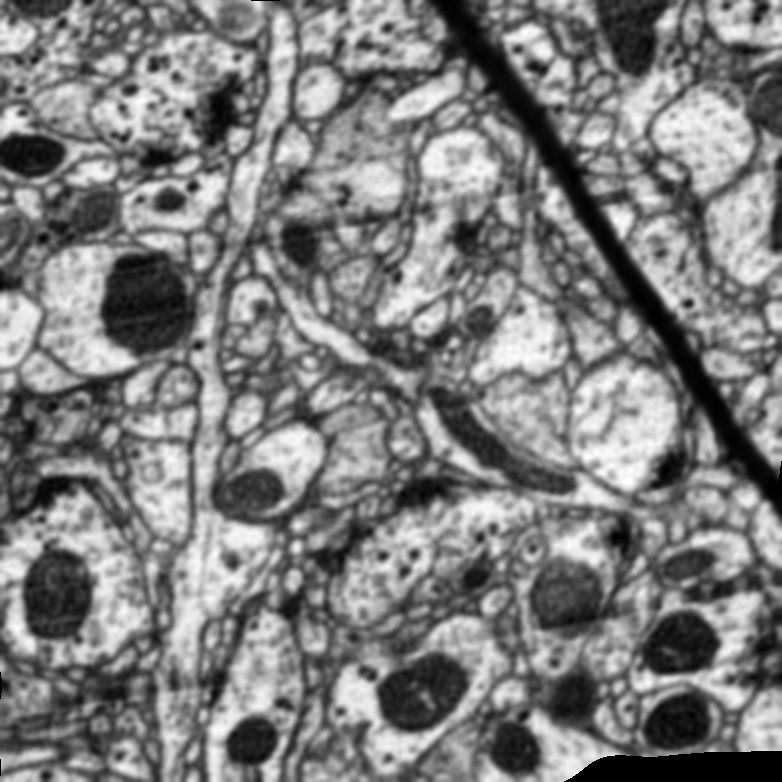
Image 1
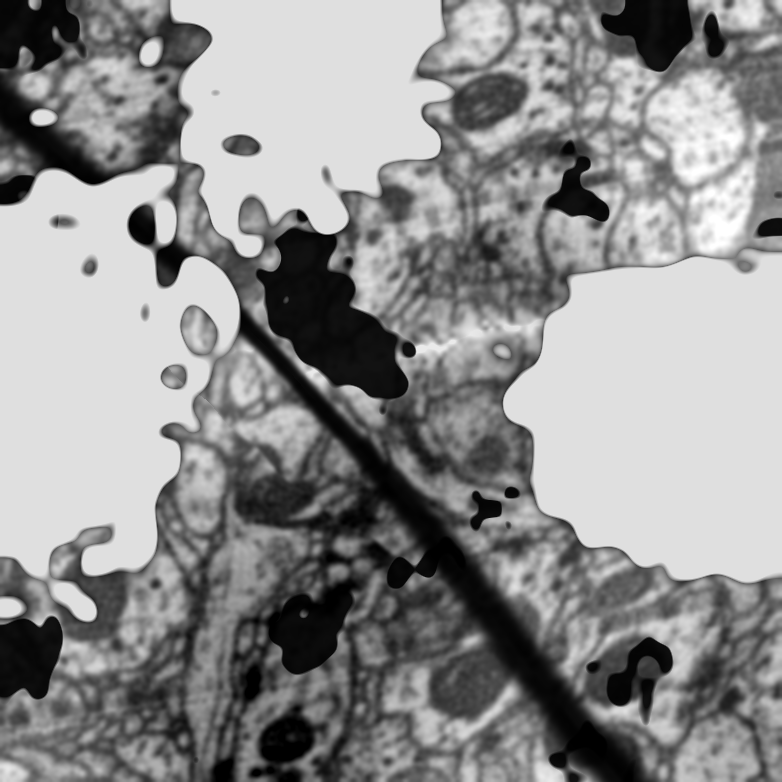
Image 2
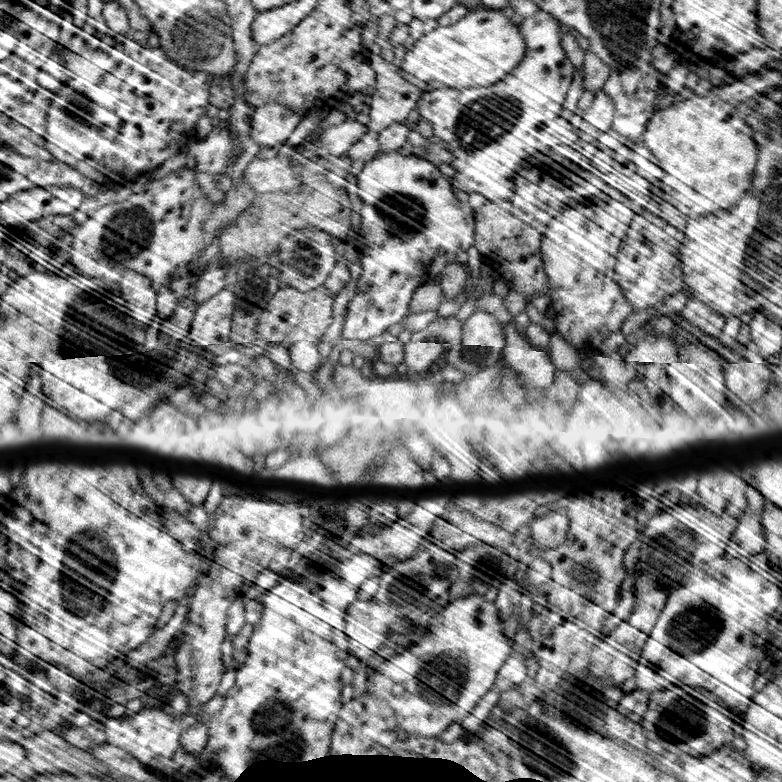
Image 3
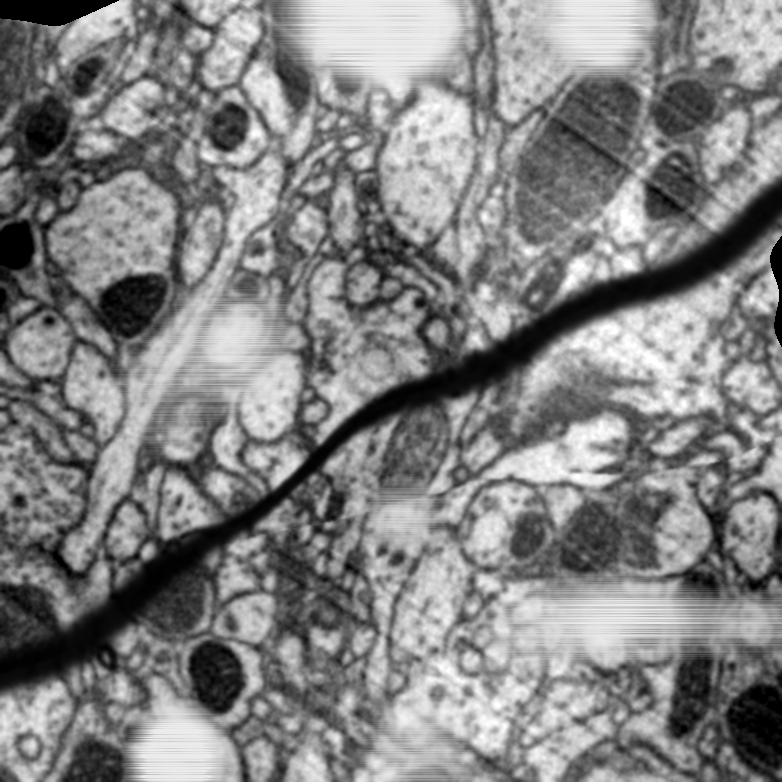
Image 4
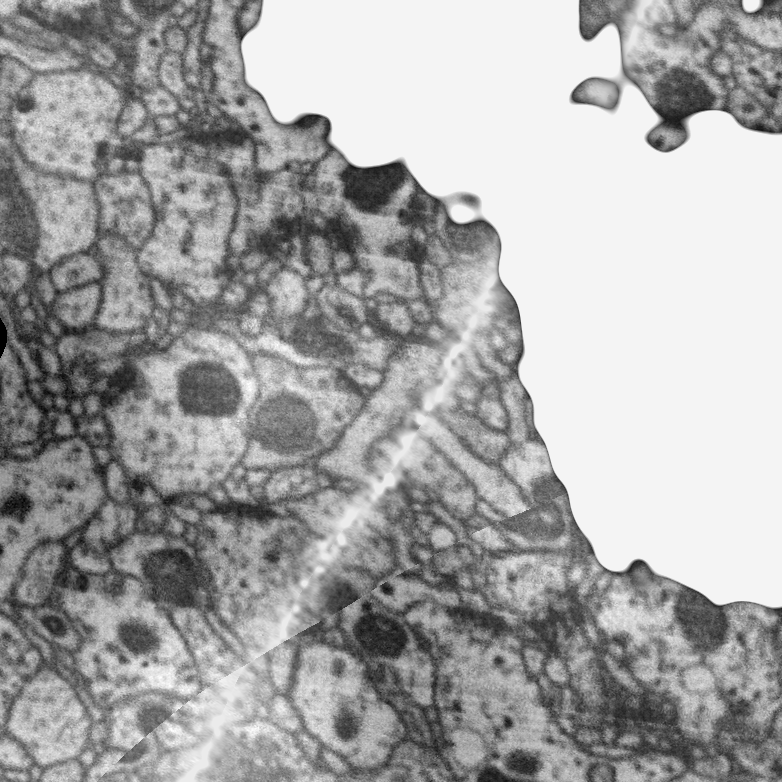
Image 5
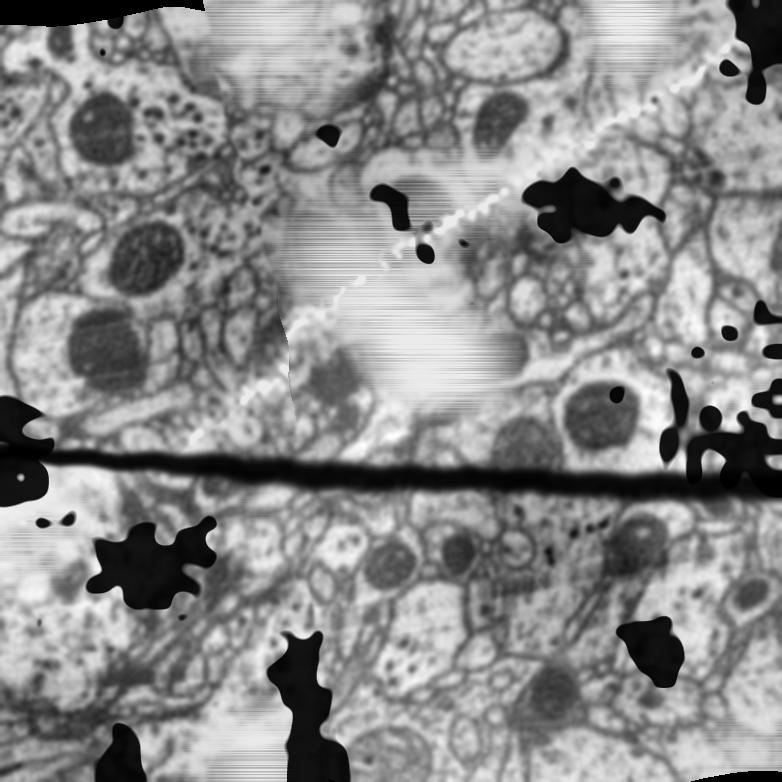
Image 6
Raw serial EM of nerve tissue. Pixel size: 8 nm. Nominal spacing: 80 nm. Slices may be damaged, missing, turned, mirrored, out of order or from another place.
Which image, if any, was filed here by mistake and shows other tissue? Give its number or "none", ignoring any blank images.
4

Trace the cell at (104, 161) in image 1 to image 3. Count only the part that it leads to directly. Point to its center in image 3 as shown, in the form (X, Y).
(31, 205)

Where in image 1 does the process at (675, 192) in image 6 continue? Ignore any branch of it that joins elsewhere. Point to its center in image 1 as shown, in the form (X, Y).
(658, 278)

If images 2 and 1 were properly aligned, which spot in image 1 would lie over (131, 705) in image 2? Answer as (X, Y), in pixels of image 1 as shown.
(98, 702)

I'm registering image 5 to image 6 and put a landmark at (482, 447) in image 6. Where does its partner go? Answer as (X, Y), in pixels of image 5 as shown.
(328, 419)

